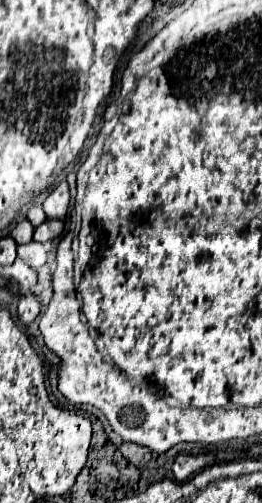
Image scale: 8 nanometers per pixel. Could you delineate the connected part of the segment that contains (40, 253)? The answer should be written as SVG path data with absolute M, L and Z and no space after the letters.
M29 242L29 244L23 244L17 248L17 254L23 262L27 262L29 266L33 266L35 270L39 270L41 266L45 266L45 260L47 260L47 252L43 248L43 244L39 242Z

